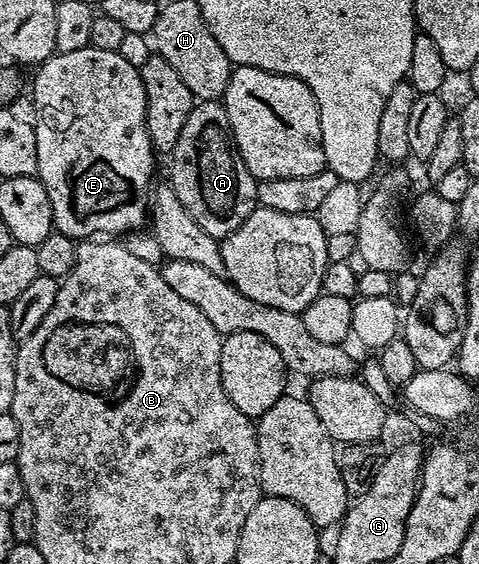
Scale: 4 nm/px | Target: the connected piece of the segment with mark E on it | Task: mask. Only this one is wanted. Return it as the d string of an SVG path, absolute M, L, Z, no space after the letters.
M91 46L83 48L82 50L70 50L69 52L56 52L51 58L44 61L43 64L39 65L35 69L36 81L31 81L30 92L32 88L32 108L36 111L36 116L34 115L34 127L36 129L36 141L38 142L38 170L36 171L36 176L42 182L42 186L46 186L46 198L50 198L50 206L52 207L52 222L55 231L66 234L74 241L87 240L89 237L86 235L86 230L90 228L90 214L98 214L102 210L102 206L108 206L108 204L116 204L120 202L124 196L126 196L126 184L128 184L128 178L134 182L134 172L138 174L140 168L151 168L150 160L158 160L157 153L154 151L151 142L148 140L148 131L146 130L146 90L142 86L142 78L140 77L140 70L130 65L126 62L126 59L122 58L122 54L119 52L111 52L110 50L98 50Z

